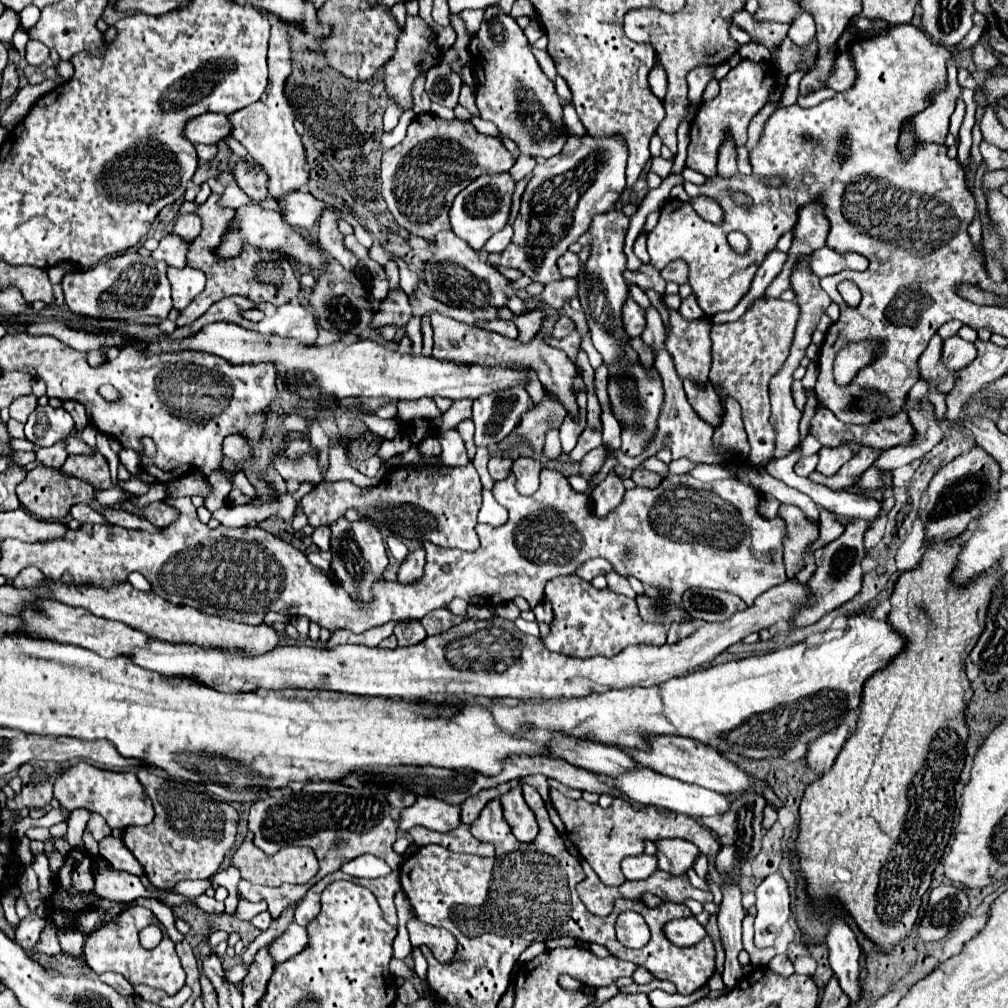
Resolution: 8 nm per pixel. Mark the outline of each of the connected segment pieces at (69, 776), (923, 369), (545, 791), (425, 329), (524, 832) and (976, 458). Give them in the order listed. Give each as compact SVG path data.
M79 761L71 767L67 767L59 775L59 779L55 779L53 797L59 801L61 809L51 809L41 819L23 819L23 821L15 823L13 835L23 837L29 827L47 827L49 829L51 825L67 821L71 811L75 811L75 809L87 809L89 813L99 813L111 829L115 829L115 827L125 829L125 827L131 827L131 825L149 825L155 817L151 799L147 799L147 795L145 795L145 791L143 791L135 773L131 773L131 771L119 773L119 771L97 769L97 767L93 767L85 761Z
M939 335L929 341L923 355L919 357L919 375L923 381L927 381L929 389L947 393L953 387L953 371L945 369L941 363L941 345L943 339Z
M530 775L527 777L523 777L523 779L519 779L519 783L521 785L530 785L533 786L541 795L545 802L550 802L550 789L548 784L548 779L541 775Z
M426 313L421 318L421 331L423 335L422 355L431 356L433 349L433 330L429 321L429 313Z
M517 785L509 793L499 797L503 803L505 811L505 821L512 829L512 833L521 843L529 843L535 839L539 832L539 827L534 813L526 804L522 787Z
M973 447L969 453L959 455L945 467L941 467L929 483L927 503L919 511L919 519L925 523L925 543L945 541L961 535L969 521L977 519L981 511L995 501L999 493L999 475L1001 469L997 461L987 455L981 447Z

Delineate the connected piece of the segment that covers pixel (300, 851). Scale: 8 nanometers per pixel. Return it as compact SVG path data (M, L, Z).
M251 831L247 833L241 847L231 857L231 865L235 865L241 871L243 879L249 879L253 883L267 885L267 887L279 887L283 883L307 883L311 879L311 875L315 875L319 869L315 853L307 847L283 847L279 853L275 853L275 857L265 855L263 851L259 851L255 847Z

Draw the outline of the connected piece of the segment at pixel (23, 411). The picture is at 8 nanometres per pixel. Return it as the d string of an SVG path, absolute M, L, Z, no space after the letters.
M19 397L15 399L15 403L9 405L9 415L11 419L19 421L19 423L27 423L27 417L29 413L37 407L37 397Z

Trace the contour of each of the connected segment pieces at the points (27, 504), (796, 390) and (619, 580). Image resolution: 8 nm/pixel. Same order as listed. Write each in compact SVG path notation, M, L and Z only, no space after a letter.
M35 467L33 471L29 471L27 477L23 479L23 483L17 487L17 497L19 497L21 505L33 517L43 519L43 521L63 521L69 515L69 509L75 503L89 503L97 511L101 511L103 507L93 501L93 495L95 495L95 491L89 483L75 479L75 477L65 477L59 471L51 471L51 469L45 469L45 467Z
M795 380L792 384L791 390L796 407L803 413L807 397L802 382L800 380Z
M609 571L609 573L605 575L605 579L607 579L607 583L609 583L609 589L611 589L611 591L623 593L623 595L627 595L627 597L631 597L631 593L635 593L635 591L631 589L629 581L627 581L625 577L621 577L619 573L615 573L615 571Z

